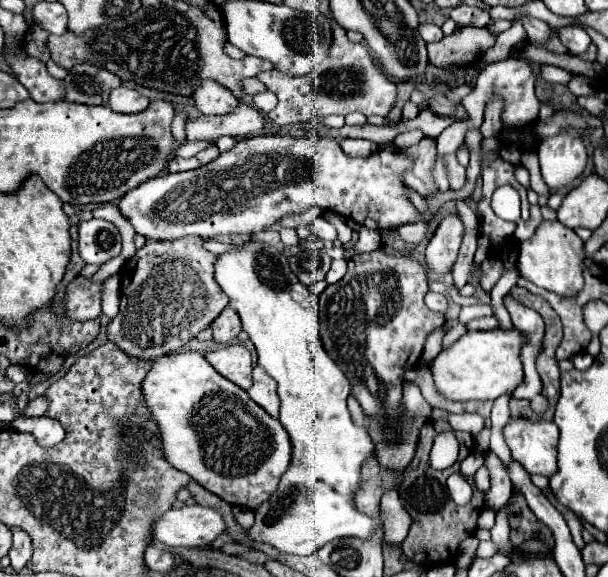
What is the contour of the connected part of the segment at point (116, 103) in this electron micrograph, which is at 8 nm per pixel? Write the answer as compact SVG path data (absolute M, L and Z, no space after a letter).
M119 86L119 88L111 90L109 106L111 106L115 112L123 112L123 114L129 112L129 114L135 114L135 112L143 112L143 110L149 106L149 98L141 96L137 90Z

